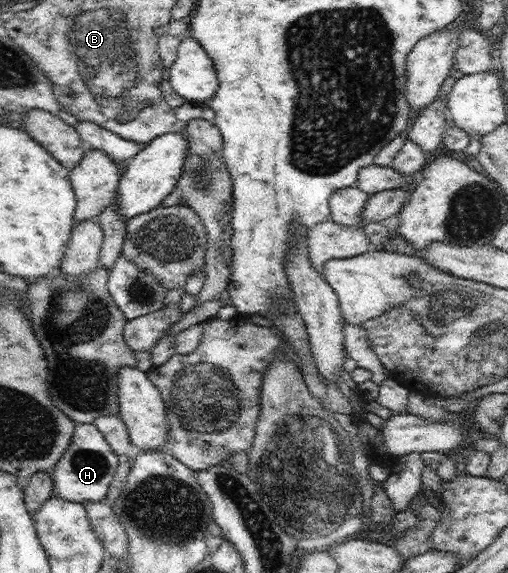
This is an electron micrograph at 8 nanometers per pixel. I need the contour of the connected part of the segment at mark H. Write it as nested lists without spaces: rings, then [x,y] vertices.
[[[75,422],[71,443],[51,471],[54,495],[83,505],[88,501],[107,499],[108,489],[120,460],[120,456],[115,455],[94,423]]]

